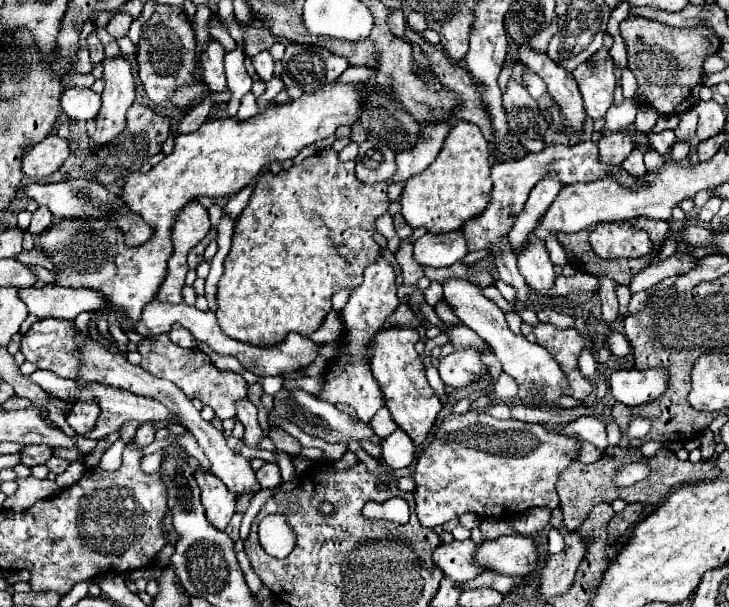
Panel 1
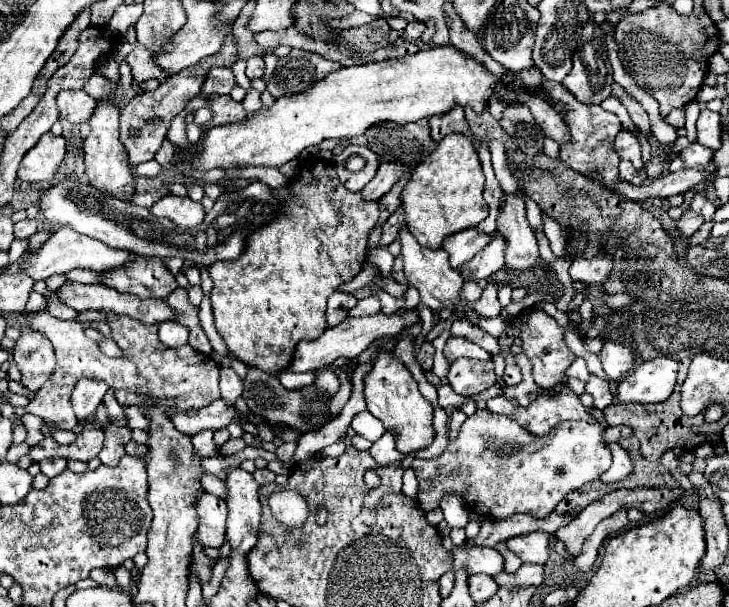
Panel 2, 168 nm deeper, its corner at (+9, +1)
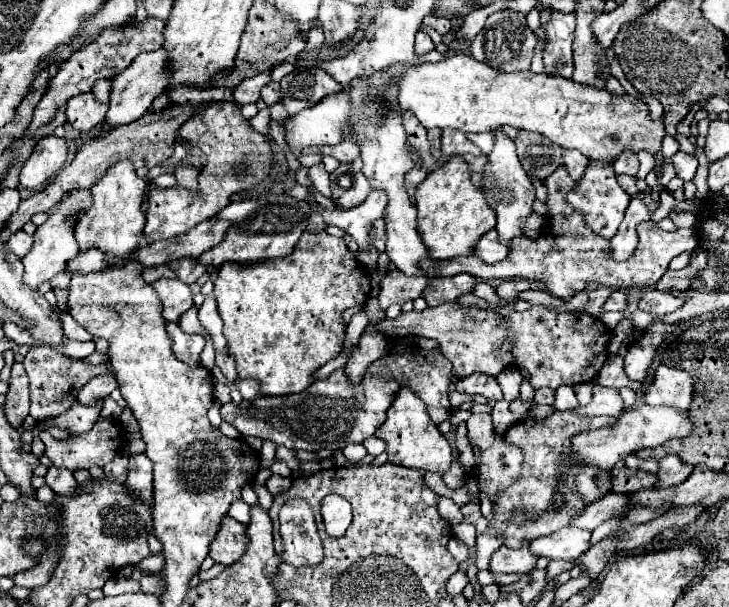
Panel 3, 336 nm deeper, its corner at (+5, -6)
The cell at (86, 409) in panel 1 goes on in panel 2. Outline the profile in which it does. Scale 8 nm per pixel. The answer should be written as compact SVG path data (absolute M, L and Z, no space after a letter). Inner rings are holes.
M80 380L72 392L72 408L78 422L86 422L102 402L108 386L102 380Z

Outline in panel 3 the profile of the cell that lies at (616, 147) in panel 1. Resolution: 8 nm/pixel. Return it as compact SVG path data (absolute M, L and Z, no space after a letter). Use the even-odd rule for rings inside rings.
M640 151L638 153L638 159L640 159L640 171L638 171L638 179L646 179L646 175L654 169L656 161L654 161L654 155L650 155L648 151Z

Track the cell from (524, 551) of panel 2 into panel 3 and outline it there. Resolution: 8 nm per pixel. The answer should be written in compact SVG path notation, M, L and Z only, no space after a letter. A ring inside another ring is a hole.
M564 527L552 535L538 537L532 543L532 551L538 557L550 559L576 559L590 549L592 531L582 531L578 527Z

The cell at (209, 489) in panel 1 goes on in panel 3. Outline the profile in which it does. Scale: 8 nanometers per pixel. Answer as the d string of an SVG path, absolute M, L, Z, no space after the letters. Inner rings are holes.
M224 517L220 531L210 547L210 557L222 565L234 565L246 551L246 525L232 517Z

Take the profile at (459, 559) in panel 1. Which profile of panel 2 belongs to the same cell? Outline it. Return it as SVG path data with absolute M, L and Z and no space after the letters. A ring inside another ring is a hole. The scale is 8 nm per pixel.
M460 544L452 550L452 570L466 568L466 574L488 574L494 576L502 570L504 558L494 548L482 548L472 544Z

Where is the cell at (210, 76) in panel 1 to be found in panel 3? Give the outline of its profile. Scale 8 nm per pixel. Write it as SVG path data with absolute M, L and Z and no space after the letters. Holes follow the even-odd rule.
M270 69L244 79L236 89L234 89L234 97L238 103L256 103L260 99L260 91L262 87L266 87L270 83Z

